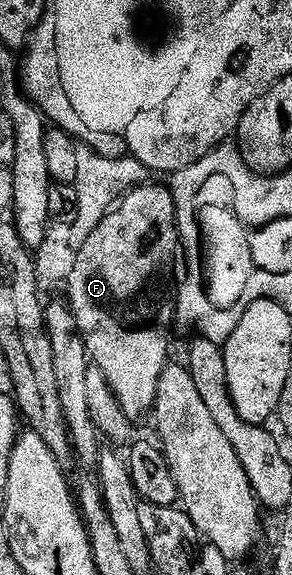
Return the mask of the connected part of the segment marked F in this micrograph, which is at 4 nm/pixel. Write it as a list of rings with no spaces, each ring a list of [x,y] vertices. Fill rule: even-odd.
[[[142,183],[136,189],[130,189],[116,206],[105,216],[99,223],[99,227],[95,227],[95,231],[91,231],[91,235],[87,235],[87,239],[76,250],[76,257],[73,261],[73,270],[67,282],[67,290],[69,289],[69,297],[67,304],[72,310],[74,319],[77,321],[77,330],[80,337],[85,341],[85,349],[91,358],[92,364],[99,367],[99,371],[103,371],[103,375],[107,375],[107,383],[111,383],[111,391],[115,391],[115,395],[119,399],[119,407],[123,407],[123,415],[127,415],[130,423],[137,423],[137,420],[146,413],[152,414],[153,404],[157,401],[157,392],[159,391],[159,375],[163,375],[166,365],[170,364],[169,357],[169,328],[175,325],[175,277],[173,281],[173,260],[178,260],[179,238],[177,236],[177,204],[173,198],[172,188],[161,185],[149,185],[150,183]]]

